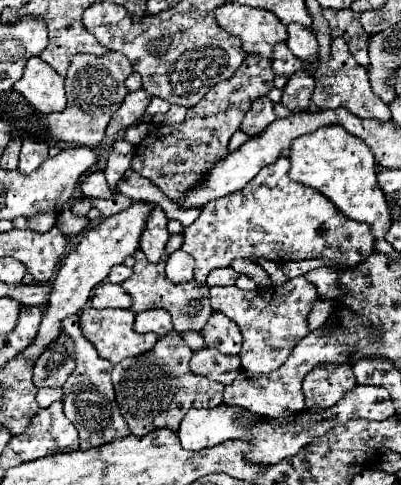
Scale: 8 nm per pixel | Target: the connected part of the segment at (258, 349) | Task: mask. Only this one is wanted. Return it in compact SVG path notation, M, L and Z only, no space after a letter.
M303 276L287 280L283 286L239 290L237 286L215 286L209 292L211 306L231 318L243 334L241 366L249 374L267 374L285 364L289 352L309 334L307 314L317 302L317 290Z

